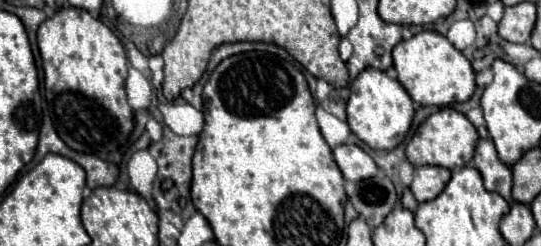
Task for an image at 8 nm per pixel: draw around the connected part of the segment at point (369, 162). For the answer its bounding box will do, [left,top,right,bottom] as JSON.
[333,145,377,181]

